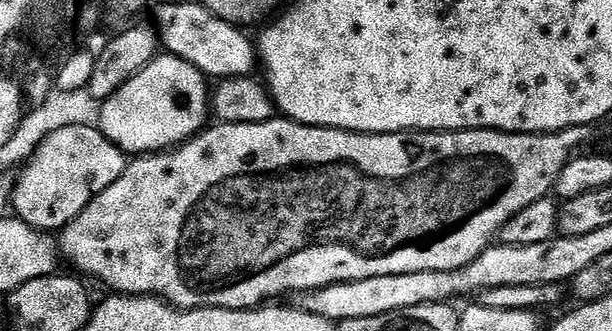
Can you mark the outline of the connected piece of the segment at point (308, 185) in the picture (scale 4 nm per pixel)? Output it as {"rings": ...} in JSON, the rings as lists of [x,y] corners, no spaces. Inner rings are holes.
{"rings":[[[272,118],[266,120],[263,124],[216,123],[214,126],[200,132],[198,136],[194,136],[187,143],[180,144],[177,148],[132,159],[126,170],[121,174],[121,178],[117,178],[117,182],[113,182],[113,186],[109,186],[109,190],[97,194],[97,198],[93,198],[93,202],[89,202],[89,206],[85,206],[85,210],[81,210],[81,214],[77,214],[77,218],[73,218],[73,222],[69,222],[62,228],[57,236],[59,250],[62,259],[66,263],[68,260],[76,268],[76,270],[74,269],[76,273],[84,272],[84,274],[79,274],[84,277],[92,276],[93,279],[100,280],[105,287],[111,288],[107,290],[112,293],[124,296],[153,296],[170,304],[172,308],[185,312],[191,312],[195,308],[228,308],[234,312],[246,312],[260,307],[264,302],[278,301],[275,300],[278,296],[287,296],[290,292],[295,292],[294,294],[316,292],[318,288],[324,288],[330,284],[344,284],[345,282],[364,280],[365,278],[381,278],[385,274],[417,274],[418,272],[457,270],[461,266],[473,262],[473,258],[477,258],[492,244],[496,243],[500,230],[517,214],[521,214],[521,210],[525,210],[525,206],[533,206],[533,202],[552,195],[561,170],[565,170],[567,163],[582,149],[579,148],[582,144],[587,144],[594,138],[595,131],[596,129],[592,125],[582,124],[576,128],[566,128],[564,132],[497,132],[493,128],[469,128],[465,132],[386,132],[385,134],[372,136],[370,132],[346,132],[336,128],[318,128],[308,124],[299,124],[295,120],[286,118]]]}

